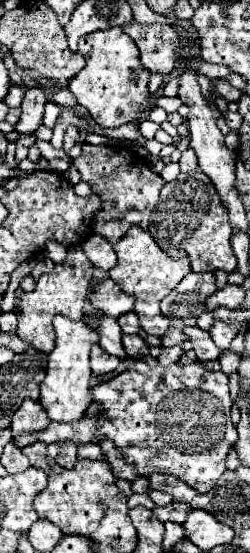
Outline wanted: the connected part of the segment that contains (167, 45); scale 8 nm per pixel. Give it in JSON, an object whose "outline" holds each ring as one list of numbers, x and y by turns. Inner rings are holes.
{"outline":[[136,21,122,27,126,35,134,39,134,43,140,49,140,59,150,71,150,75,160,73,162,77,168,77,176,63,178,55,184,47,178,29,162,23,150,23,150,25,136,25]]}

